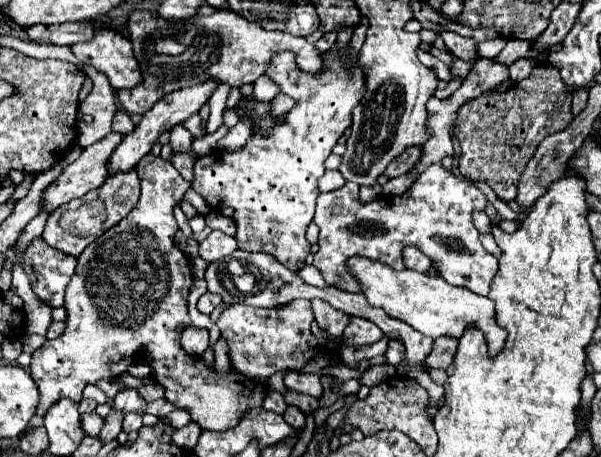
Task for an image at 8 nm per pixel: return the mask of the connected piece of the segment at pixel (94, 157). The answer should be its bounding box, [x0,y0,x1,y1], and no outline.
[43,132,125,212]

